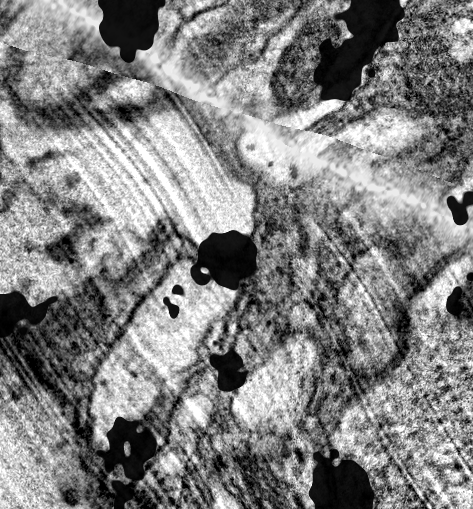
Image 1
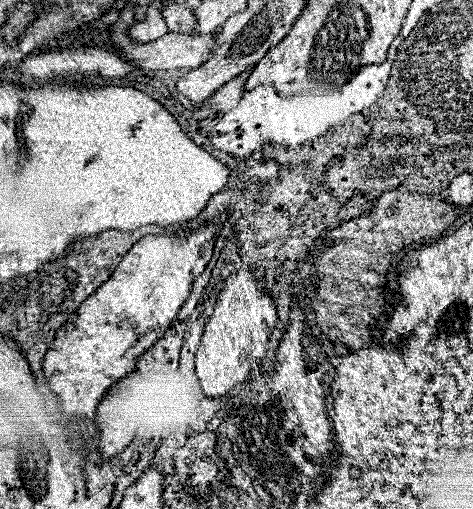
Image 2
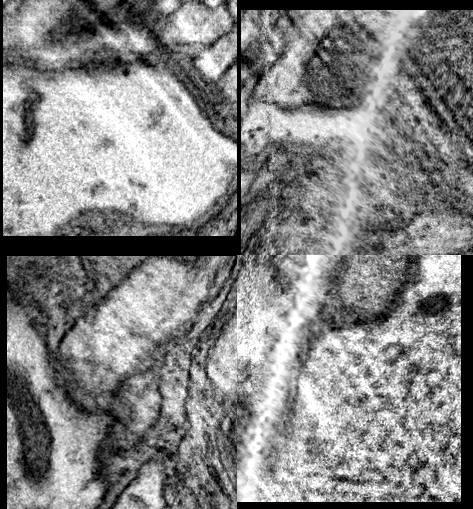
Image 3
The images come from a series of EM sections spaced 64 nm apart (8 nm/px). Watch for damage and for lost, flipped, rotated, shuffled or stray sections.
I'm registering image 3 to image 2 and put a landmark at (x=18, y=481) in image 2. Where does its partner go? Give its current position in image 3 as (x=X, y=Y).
(x=19, y=472)

